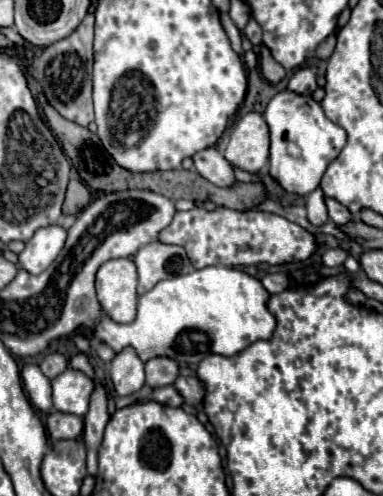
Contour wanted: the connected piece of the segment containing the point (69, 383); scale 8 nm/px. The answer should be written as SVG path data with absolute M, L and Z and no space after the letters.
M66 369L56 379L52 379L54 409L84 417L88 411L90 391L92 391L92 381L86 375L80 375L80 371Z

